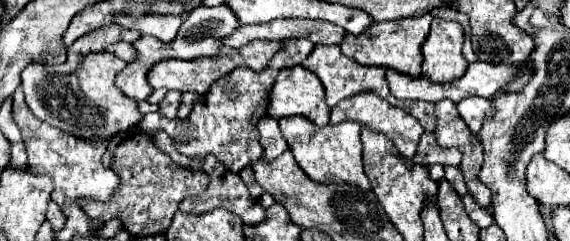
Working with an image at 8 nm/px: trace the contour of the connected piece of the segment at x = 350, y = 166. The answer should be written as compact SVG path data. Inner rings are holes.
M289 116L279 120L279 128L283 132L283 138L289 144L289 150L295 156L295 162L307 176L311 176L311 180L317 180L321 184L355 182L359 188L369 190L369 182L361 162L361 150L363 150L359 140L361 126L357 122L347 120L341 124L327 124L319 128L305 116Z

